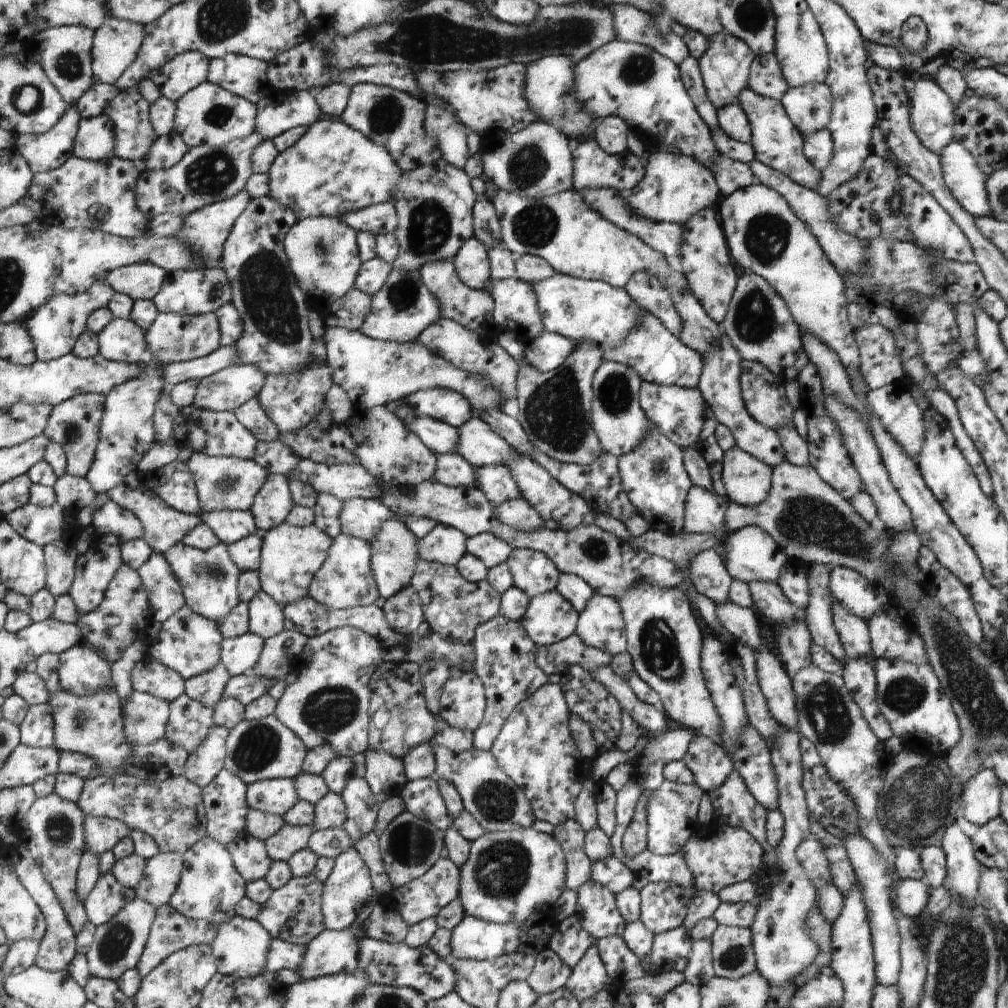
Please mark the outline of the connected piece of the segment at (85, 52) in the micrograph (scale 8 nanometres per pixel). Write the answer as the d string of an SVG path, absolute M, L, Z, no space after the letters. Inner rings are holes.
M62 25L36 32L32 38L36 43L36 52L30 59L40 63L48 80L56 87L64 102L70 105L74 105L94 83L91 67L94 33L91 28L82 25Z

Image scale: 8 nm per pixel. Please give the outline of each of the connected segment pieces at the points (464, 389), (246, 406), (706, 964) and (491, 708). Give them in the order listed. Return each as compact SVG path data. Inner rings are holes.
M325 325L324 344L326 362L333 368L334 384L346 391L356 409L365 410L372 406L385 406L392 400L408 397L424 389L443 388L465 395L473 408L500 409L503 398L499 391L491 388L491 383L480 375L468 375L448 362L441 355L430 352L420 342L397 343L367 337L358 331Z
M257 396L238 406L235 415L238 422L259 441L275 441L280 436L278 427L268 418Z
M710 939L693 941L692 954L683 975L685 981L694 986L706 984L715 975Z
M499 612L492 620L484 621L476 627L476 636L472 640L473 646L473 670L482 678L485 687L485 697L488 699L488 704L485 706L484 720L480 726L472 733L472 744L476 750L490 751L493 742L497 740L496 736L500 733L500 728L509 718L509 714L526 698L532 697L542 685L548 683L548 676L538 668L536 664L536 651L540 648L526 634L525 627L521 621L513 621L501 615Z

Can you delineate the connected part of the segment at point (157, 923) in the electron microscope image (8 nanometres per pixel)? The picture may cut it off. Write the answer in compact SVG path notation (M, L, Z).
M169 903L156 910L147 943L136 968L143 979L151 970L173 952L198 944L200 938L206 936L210 942L210 924L204 920L188 920Z

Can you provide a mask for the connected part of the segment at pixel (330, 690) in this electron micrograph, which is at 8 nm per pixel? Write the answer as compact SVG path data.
M338 627L321 635L309 637L305 649L295 659L292 670L286 675L286 688L280 700L277 700L277 710L274 716L289 728L308 749L331 746L340 757L351 758L355 754L364 753L369 738L368 724L372 724L371 716L368 716L368 704L370 704L371 688L368 682L373 678L374 670L382 662L382 648L368 632L364 634L361 628Z

